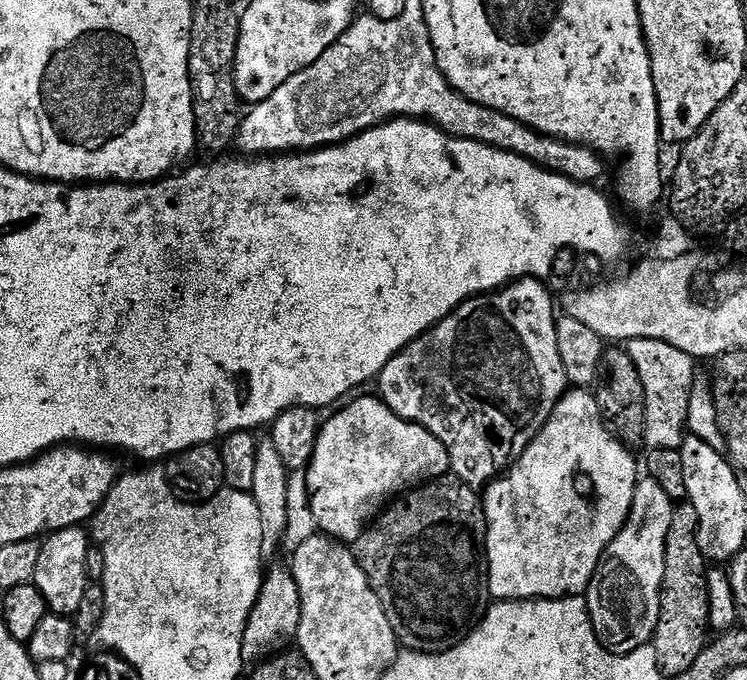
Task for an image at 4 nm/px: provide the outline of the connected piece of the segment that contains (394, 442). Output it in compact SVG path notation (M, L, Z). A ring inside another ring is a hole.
M363 395L352 406L334 414L322 425L312 456L308 459L308 504L312 507L317 529L345 546L357 540L397 493L403 494L419 485L425 479L423 476L431 470L432 460L428 457L428 444L424 439L426 433L423 428L410 424L407 420L398 419L378 398L369 400L367 395ZM324 448L336 448L336 452L328 453ZM328 463L353 464L354 467L360 468L360 472L316 472L320 464Z

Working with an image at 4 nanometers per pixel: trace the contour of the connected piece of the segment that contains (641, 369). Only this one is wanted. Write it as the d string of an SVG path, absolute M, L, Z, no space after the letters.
M648 339L626 340L617 343L605 353L605 363L614 370L615 376L627 387L642 388L642 398L646 410L644 436L652 446L670 448L673 440L680 439L686 424L684 415L688 412L688 394L696 371L694 358L660 341Z

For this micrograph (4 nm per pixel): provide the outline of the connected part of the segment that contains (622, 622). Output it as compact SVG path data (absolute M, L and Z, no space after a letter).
M644 482L643 494L635 494L634 503L639 506L639 516L631 527L623 533L620 548L612 552L596 569L595 583L591 585L592 597L587 597L588 614L592 618L592 630L597 644L608 656L625 656L634 650L645 647L655 637L660 617L660 587L664 577L664 558L666 556L666 534L670 530L673 501L662 494L651 483Z

